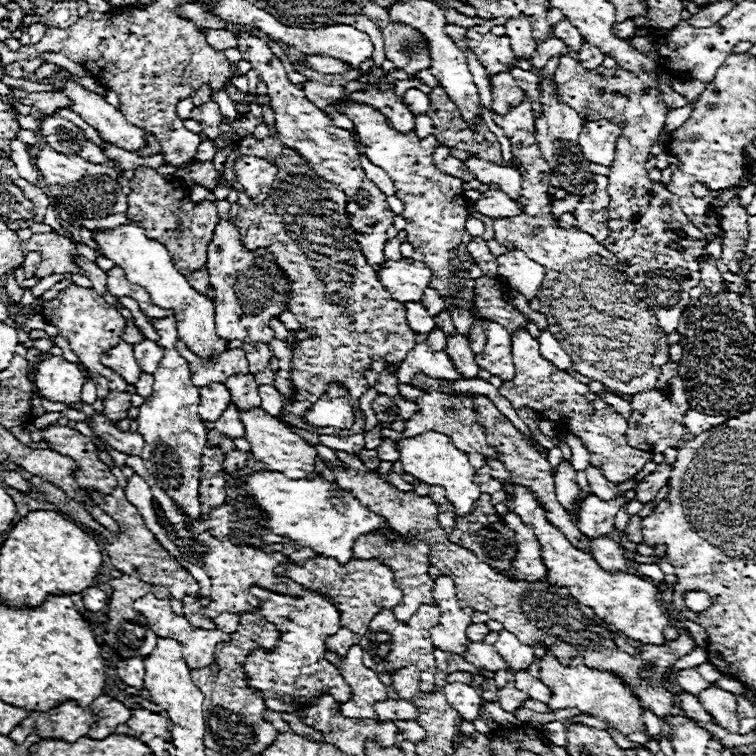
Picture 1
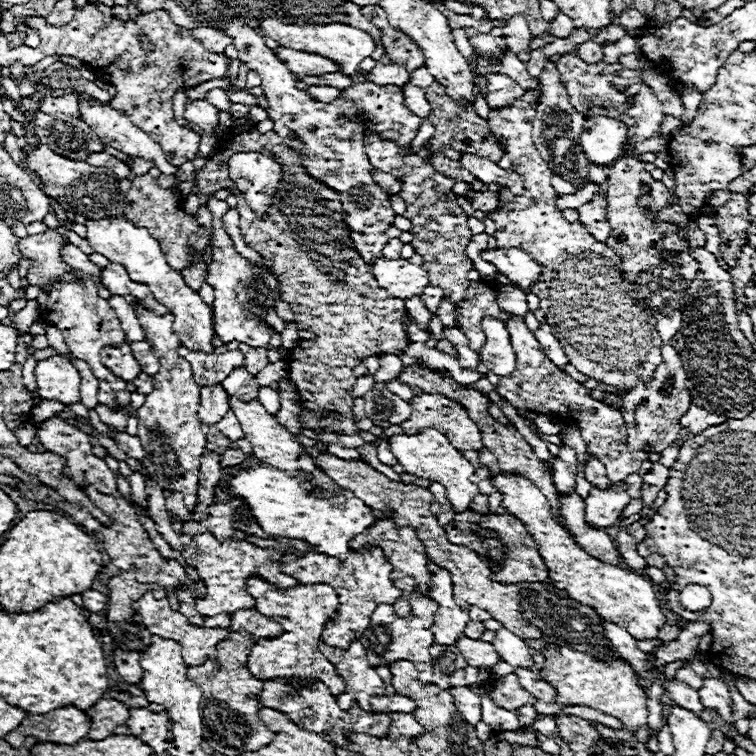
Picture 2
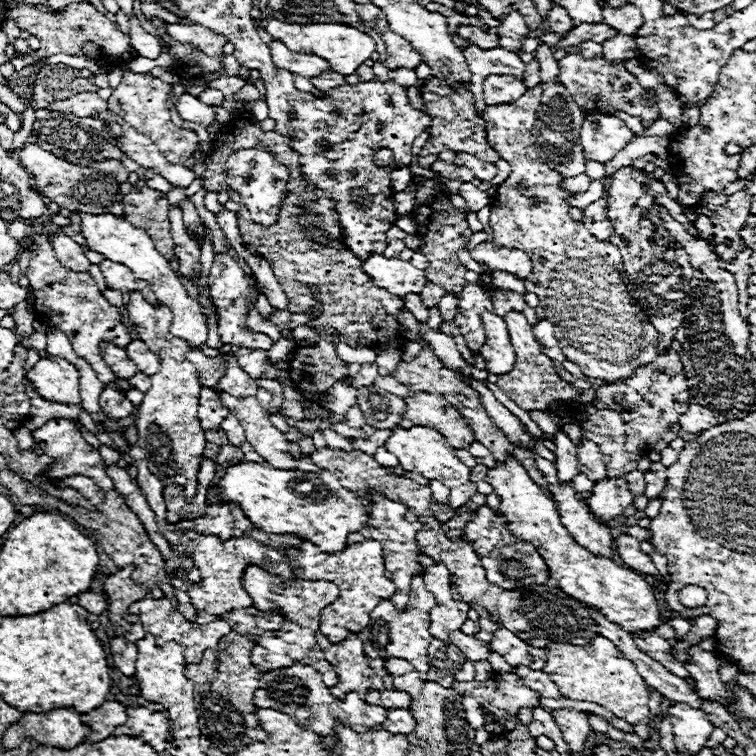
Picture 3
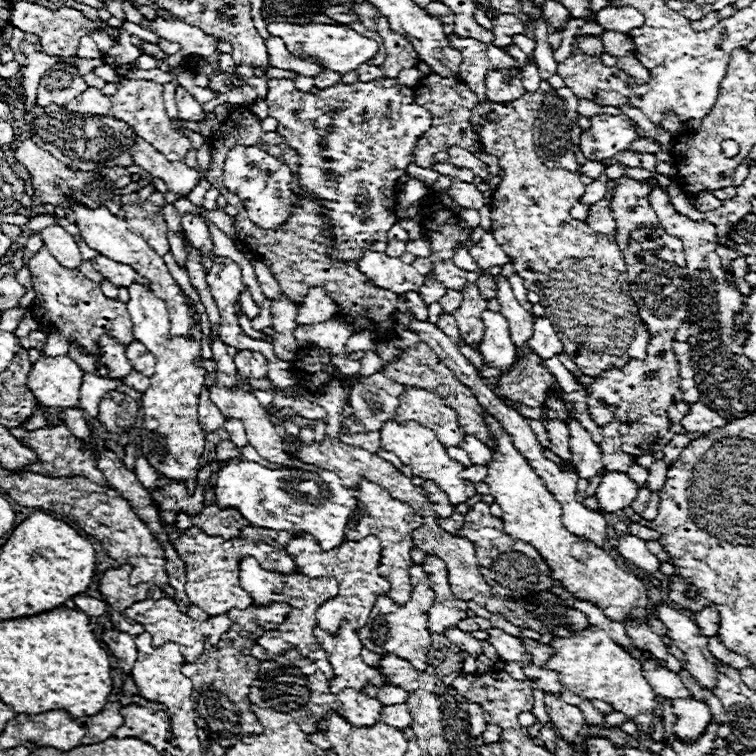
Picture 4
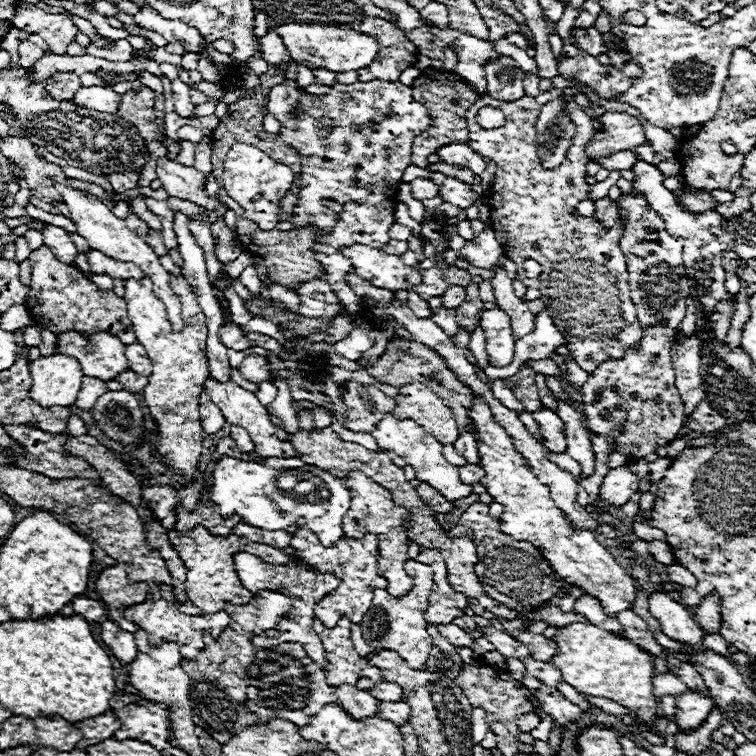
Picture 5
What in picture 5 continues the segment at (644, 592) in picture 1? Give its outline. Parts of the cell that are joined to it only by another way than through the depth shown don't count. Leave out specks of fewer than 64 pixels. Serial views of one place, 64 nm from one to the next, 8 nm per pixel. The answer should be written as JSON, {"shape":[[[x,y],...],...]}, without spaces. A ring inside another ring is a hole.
{"shape":[[[478,396],[474,398],[468,410],[468,418],[472,420],[474,426],[472,434],[480,444],[480,466],[486,470],[486,476],[484,480],[480,480],[480,484],[486,486],[494,502],[504,506],[504,514],[500,518],[500,530],[512,536],[514,540],[526,540],[534,544],[540,550],[540,554],[546,556],[556,576],[560,576],[568,584],[580,586],[584,594],[596,596],[610,618],[616,618],[616,614],[622,610],[630,610],[636,598],[632,578],[612,558],[612,554],[596,540],[594,532],[572,528],[572,524],[566,520],[564,510],[560,510],[550,498],[548,486],[540,484],[538,478],[532,476],[520,454],[514,452],[510,436],[498,422],[494,422],[490,408]]]}

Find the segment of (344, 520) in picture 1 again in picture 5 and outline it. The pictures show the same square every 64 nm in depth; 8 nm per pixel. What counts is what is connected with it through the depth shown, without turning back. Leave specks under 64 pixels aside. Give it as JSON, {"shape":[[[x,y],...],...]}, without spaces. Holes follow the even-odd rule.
{"shape":[[[222,456],[212,470],[210,500],[220,506],[224,516],[238,514],[246,524],[264,530],[286,530],[290,526],[308,526],[322,542],[322,546],[332,546],[344,536],[342,518],[350,508],[350,490],[334,478],[330,472],[314,468],[314,472],[290,470],[294,476],[304,476],[304,494],[284,492],[276,488],[276,480],[286,470],[274,470],[256,462],[242,462],[238,458]]]}

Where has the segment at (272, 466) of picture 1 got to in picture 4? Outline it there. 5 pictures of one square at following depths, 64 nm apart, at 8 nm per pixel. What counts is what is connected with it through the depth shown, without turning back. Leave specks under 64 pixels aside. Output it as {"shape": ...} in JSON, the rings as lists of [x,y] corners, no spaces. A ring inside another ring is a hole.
{"shape":[[[208,386],[208,392],[210,392],[210,400],[224,412],[224,416],[236,418],[244,424],[250,446],[254,446],[262,458],[266,458],[270,462],[278,462],[278,464],[290,462],[290,456],[284,452],[284,440],[274,432],[274,424],[270,422],[268,412],[260,406],[260,402],[256,400],[256,396],[252,392],[246,392],[240,388],[224,388],[224,386]]]}

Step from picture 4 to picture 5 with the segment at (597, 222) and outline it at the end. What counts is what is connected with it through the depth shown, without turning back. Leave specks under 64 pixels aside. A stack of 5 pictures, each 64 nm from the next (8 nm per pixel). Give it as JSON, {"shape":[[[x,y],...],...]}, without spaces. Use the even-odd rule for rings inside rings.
{"shape":[[[608,196],[600,198],[600,200],[596,202],[596,218],[598,218],[606,228],[614,226],[614,222],[618,220],[618,204],[616,204],[614,200],[610,200]]]}

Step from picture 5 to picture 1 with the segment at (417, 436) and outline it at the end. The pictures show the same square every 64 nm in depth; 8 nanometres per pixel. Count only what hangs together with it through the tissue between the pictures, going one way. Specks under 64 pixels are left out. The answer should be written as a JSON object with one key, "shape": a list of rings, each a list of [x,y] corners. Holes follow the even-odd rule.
{"shape":[[[424,432],[414,438],[402,438],[396,442],[400,448],[400,462],[404,466],[406,474],[412,474],[414,478],[426,482],[426,484],[438,484],[446,488],[446,498],[454,506],[458,516],[470,514],[474,502],[480,498],[478,484],[472,482],[472,476],[476,470],[468,462],[468,454],[460,452],[446,434],[440,432]]]}

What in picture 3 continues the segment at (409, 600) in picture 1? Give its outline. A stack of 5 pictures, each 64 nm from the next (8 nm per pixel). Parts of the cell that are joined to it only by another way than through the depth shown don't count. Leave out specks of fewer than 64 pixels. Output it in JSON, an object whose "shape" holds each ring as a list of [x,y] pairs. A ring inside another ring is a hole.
{"shape":[[[374,494],[372,500],[372,508],[370,508],[370,520],[368,524],[360,530],[366,538],[374,538],[382,544],[384,548],[384,562],[386,562],[386,576],[396,584],[396,592],[392,596],[392,604],[396,604],[398,610],[404,610],[408,606],[408,594],[410,594],[410,580],[414,576],[414,572],[422,572],[422,566],[416,562],[416,558],[420,556],[420,548],[416,544],[416,532],[422,528],[422,524],[416,522],[408,522],[404,518],[406,514],[406,506],[400,502],[392,502],[382,494]]]}

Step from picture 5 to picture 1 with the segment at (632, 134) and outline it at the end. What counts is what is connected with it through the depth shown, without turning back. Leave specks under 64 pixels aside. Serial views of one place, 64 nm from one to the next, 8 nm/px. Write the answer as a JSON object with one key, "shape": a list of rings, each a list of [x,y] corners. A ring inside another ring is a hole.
{"shape":[[[592,120],[584,124],[578,144],[588,162],[600,166],[612,166],[618,138],[620,138],[620,126],[612,124],[610,120]]]}

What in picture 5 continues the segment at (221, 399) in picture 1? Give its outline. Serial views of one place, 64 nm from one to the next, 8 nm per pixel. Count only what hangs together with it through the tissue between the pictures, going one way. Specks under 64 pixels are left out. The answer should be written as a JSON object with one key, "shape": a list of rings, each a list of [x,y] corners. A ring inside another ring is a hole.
{"shape":[[[206,392],[200,394],[200,416],[202,416],[202,428],[206,434],[214,434],[226,424],[220,408],[208,398]]]}

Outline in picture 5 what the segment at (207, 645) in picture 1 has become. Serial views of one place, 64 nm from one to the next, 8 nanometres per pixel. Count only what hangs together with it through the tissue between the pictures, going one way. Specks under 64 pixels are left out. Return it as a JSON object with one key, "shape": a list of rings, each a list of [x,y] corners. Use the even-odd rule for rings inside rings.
{"shape":[[[164,598],[156,600],[156,602],[142,602],[142,604],[134,604],[132,608],[126,608],[124,612],[124,618],[126,620],[132,620],[134,624],[138,624],[142,630],[148,632],[148,644],[150,646],[160,646],[168,640],[180,644],[180,654],[188,660],[194,660],[200,650],[204,648],[204,632],[208,630],[214,638],[230,624],[230,616],[220,610],[220,612],[214,612],[214,614],[200,614],[200,616],[188,616],[188,614],[182,614],[178,612],[170,602],[166,602]]]}

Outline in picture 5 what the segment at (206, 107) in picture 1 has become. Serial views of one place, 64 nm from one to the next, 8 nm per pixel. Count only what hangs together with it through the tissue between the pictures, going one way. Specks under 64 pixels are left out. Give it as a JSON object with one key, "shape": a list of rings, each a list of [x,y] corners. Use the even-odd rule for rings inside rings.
{"shape":[[[174,78],[172,80],[172,92],[174,92],[174,112],[182,118],[188,118],[194,110],[194,104],[190,102],[188,86],[180,78]]]}

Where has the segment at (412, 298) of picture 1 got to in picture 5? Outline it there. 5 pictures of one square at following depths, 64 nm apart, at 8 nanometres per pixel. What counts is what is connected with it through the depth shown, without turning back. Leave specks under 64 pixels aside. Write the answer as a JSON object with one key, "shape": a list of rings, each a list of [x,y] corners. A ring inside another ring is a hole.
{"shape":[[[354,244],[348,248],[340,248],[340,254],[352,260],[352,268],[358,276],[364,276],[370,284],[386,290],[412,290],[422,282],[420,274],[406,266],[398,256],[386,254],[384,250],[376,250],[364,244]]]}

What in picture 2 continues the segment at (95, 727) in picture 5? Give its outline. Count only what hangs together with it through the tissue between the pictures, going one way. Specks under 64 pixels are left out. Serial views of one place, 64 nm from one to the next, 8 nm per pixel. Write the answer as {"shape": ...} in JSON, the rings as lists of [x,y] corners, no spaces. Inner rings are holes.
{"shape":[[[102,698],[92,708],[88,708],[86,716],[92,720],[92,724],[98,730],[90,730],[86,738],[90,740],[104,740],[114,732],[116,726],[122,726],[128,720],[128,708],[118,700],[106,700]]]}

